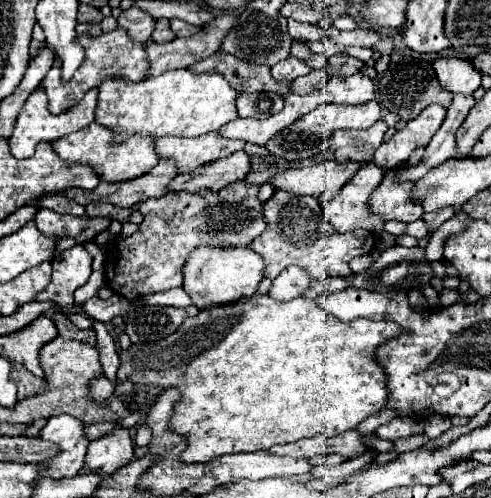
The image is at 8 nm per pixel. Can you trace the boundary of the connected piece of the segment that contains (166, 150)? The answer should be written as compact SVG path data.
M208 132L198 138L178 138L178 136L162 136L156 140L156 152L160 158L178 160L178 172L190 172L196 166L208 164L210 160L218 160L232 152L244 148L244 140L230 140L218 136L218 132Z

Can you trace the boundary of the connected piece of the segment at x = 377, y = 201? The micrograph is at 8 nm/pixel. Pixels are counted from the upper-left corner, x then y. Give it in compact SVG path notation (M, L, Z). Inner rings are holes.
M394 166L386 172L382 184L370 196L370 210L384 220L414 222L424 214L424 210L422 204L412 198L414 182L396 182L398 168L402 166Z

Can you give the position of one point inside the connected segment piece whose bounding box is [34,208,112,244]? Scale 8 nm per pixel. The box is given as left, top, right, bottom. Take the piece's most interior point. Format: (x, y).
(82, 228)

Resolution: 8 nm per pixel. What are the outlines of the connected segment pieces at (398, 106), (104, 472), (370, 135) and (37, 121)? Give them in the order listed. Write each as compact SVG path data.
M398 48L390 58L392 60L388 64L388 70L374 78L378 104L386 106L390 112L396 112L404 120L412 120L430 104L440 104L446 108L452 102L452 92L448 92L440 86L438 78L434 76L432 64L426 62L420 54Z
M116 428L114 434L94 440L90 444L90 456L84 468L100 476L112 476L120 468L124 468L134 458L134 444L130 432L124 428Z
M380 120L366 130L336 130L330 136L330 146L334 150L336 160L370 160L384 142L386 128L386 122Z
M36 88L28 102L24 104L18 120L16 120L16 126L14 126L14 132L10 136L10 152L14 158L30 158L34 156L34 150L36 150L36 144L40 142L54 142L66 134L72 134L84 126L88 126L92 120L94 120L94 112L96 112L96 102L98 102L98 90L92 88L86 92L86 96L74 106L74 108L66 108L64 112L60 114L52 114L48 110L48 98L46 98L46 92L44 88Z

